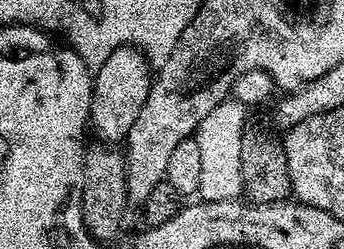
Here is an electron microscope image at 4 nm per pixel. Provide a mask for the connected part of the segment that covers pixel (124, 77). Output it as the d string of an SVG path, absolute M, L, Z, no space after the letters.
M117 48L96 69L92 76L94 93L90 103L90 122L99 141L114 146L125 141L128 130L132 130L132 122L144 110L144 102L150 93L152 83L152 65L136 48Z

